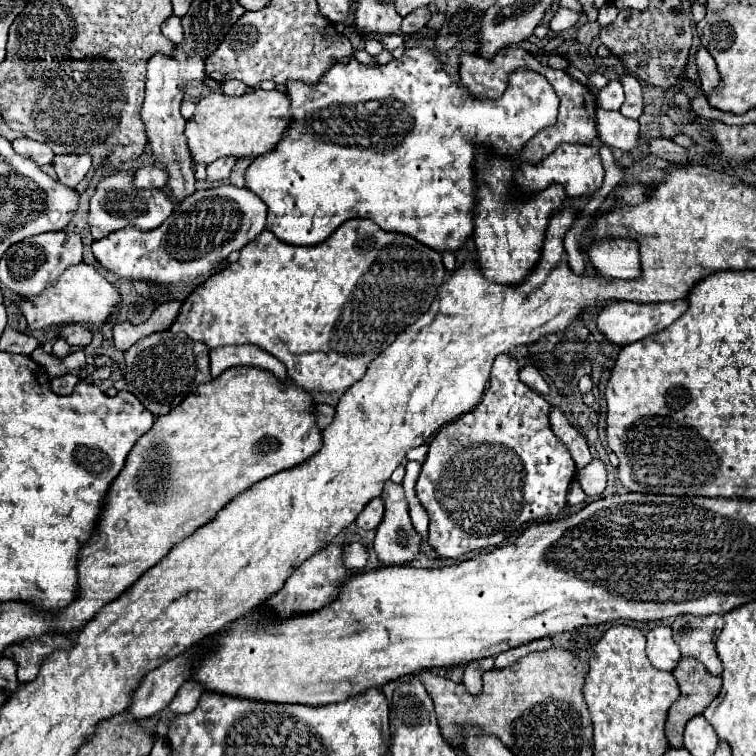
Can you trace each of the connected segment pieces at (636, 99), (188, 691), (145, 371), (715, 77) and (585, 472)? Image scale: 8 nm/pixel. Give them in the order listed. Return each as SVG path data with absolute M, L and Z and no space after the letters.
M631 73L619 75L621 77L621 85L625 89L625 103L621 105L621 115L629 117L629 119L639 119L641 111L643 111L643 97L641 97L641 83L639 79L635 79Z
M187 681L181 685L181 689L177 691L175 699L169 703L169 711L179 715L179 713L191 713L197 707L197 701L201 697L203 689L195 683L195 681Z
M151 333L139 339L129 351L125 351L127 391L141 399L141 403L153 415L165 415L181 403L197 385L207 383L211 379L209 373L209 347L193 341L183 333Z
M699 49L695 53L697 59L697 67L699 67L699 79L701 79L701 89L709 95L713 91L717 91L721 87L721 75L717 71L715 59L707 53L707 49Z
M593 459L589 465L585 465L579 475L577 481L581 483L583 491L587 493L587 497L599 497L607 485L607 473L605 473L605 465L599 459Z

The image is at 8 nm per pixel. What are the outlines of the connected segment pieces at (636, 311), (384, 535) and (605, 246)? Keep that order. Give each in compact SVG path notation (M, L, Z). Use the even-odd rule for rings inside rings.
M617 301L609 307L605 307L599 317L597 317L597 327L599 331L613 343L617 345L629 345L635 343L651 333L659 333L665 327L669 327L677 317L683 315L683 311L687 309L687 303L683 301L671 301L671 303L631 303L631 301Z
M391 479L385 483L381 499L385 513L375 529L375 553L385 565L403 565L419 553L419 535L411 527L403 487Z
M625 239L601 241L601 243L589 245L587 251L597 273L605 277L619 277L619 279L639 277L639 271L641 271L639 249L633 241L625 241Z

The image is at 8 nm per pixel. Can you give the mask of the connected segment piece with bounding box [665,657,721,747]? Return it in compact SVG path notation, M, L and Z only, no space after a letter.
M681 657L673 669L673 677L677 679L681 695L667 711L665 735L671 747L683 747L683 729L687 721L709 707L709 703L719 695L721 677L711 675L693 657Z

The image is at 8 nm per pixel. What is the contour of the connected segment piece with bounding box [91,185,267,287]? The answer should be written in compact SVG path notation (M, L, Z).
M221 185L195 191L195 195L187 197L183 203L177 203L173 215L155 231L135 231L135 227L125 227L93 241L91 249L97 263L121 279L155 281L159 287L197 287L199 281L207 279L229 253L241 251L247 243L259 237L259 233L265 229L265 215L267 207L255 193L245 187L239 189L233 185Z

